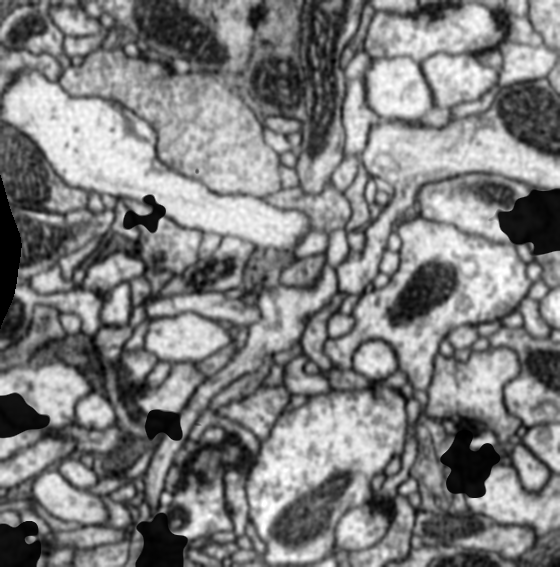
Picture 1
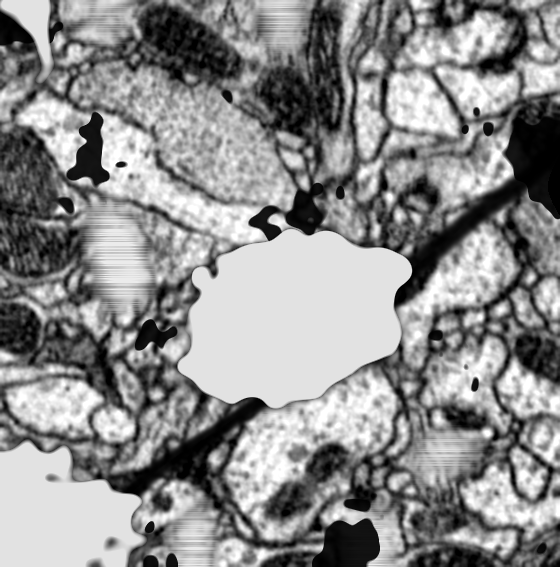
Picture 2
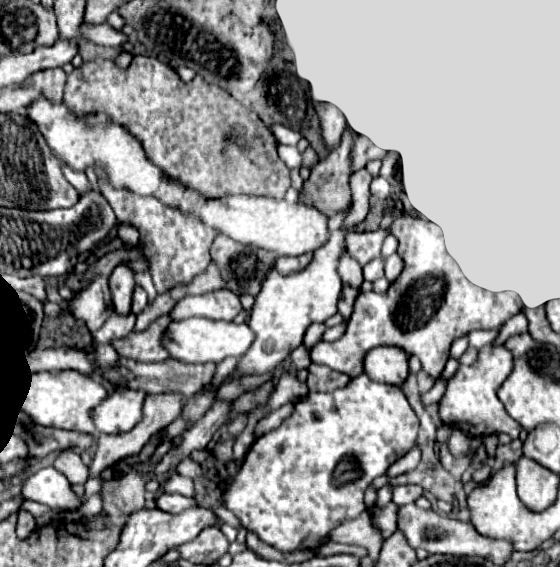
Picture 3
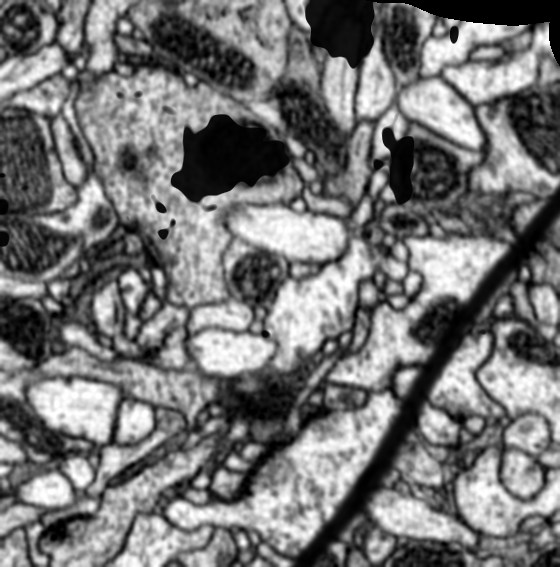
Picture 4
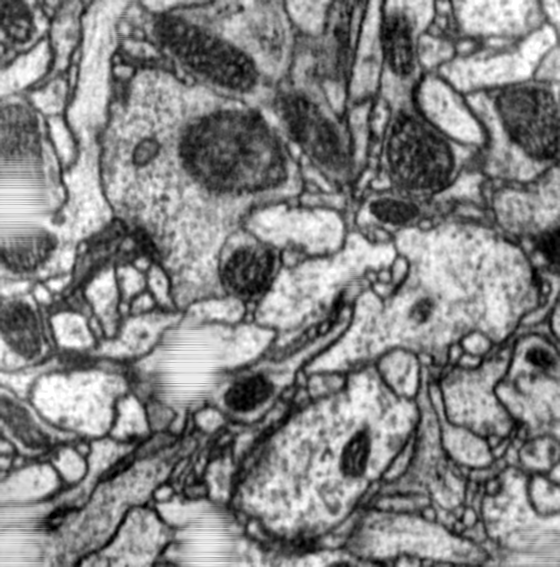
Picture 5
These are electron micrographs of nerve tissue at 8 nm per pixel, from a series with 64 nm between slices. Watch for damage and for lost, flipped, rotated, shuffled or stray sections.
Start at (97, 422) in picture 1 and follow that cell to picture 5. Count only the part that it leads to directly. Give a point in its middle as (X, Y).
(132, 423)

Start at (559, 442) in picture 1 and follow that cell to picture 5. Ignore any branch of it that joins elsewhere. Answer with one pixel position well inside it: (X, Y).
(542, 455)

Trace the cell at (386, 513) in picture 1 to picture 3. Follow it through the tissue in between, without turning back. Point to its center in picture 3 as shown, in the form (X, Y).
(361, 531)

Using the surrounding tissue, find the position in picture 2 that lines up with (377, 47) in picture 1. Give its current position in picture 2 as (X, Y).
(381, 52)

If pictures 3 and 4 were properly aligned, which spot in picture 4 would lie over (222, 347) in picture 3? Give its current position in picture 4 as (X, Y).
(234, 357)

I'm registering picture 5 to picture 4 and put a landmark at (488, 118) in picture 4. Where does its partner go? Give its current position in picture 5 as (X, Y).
(478, 109)

